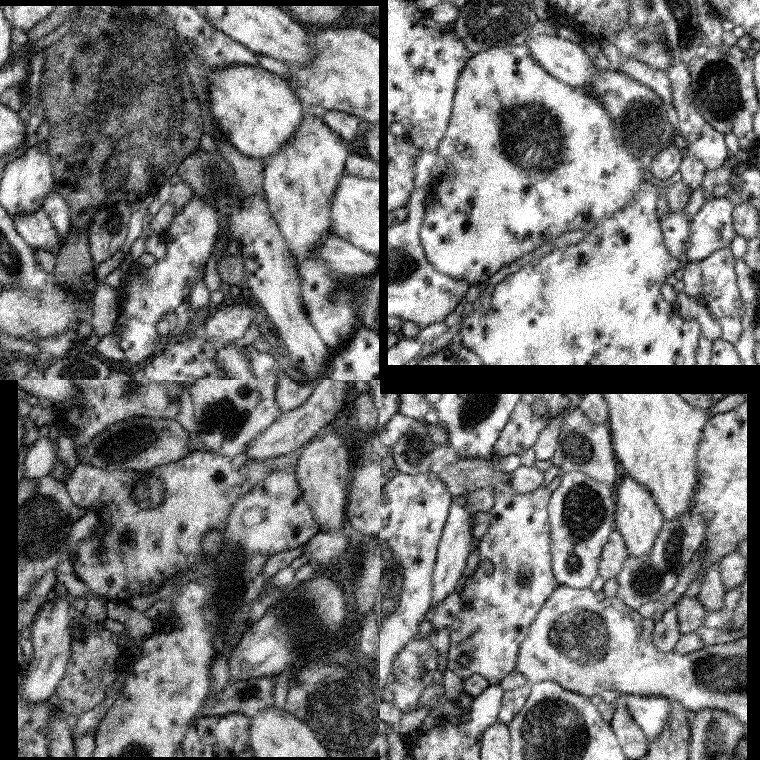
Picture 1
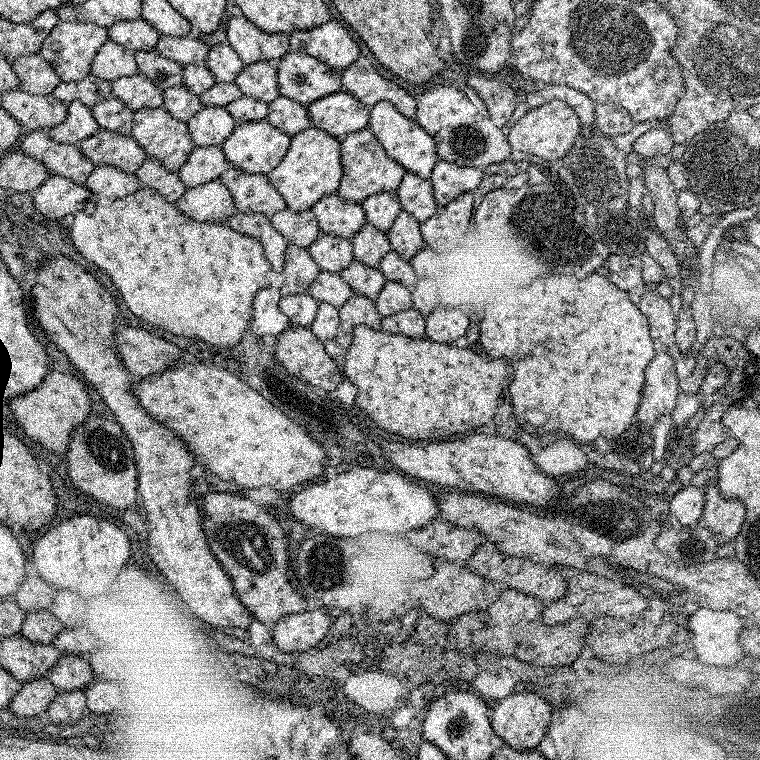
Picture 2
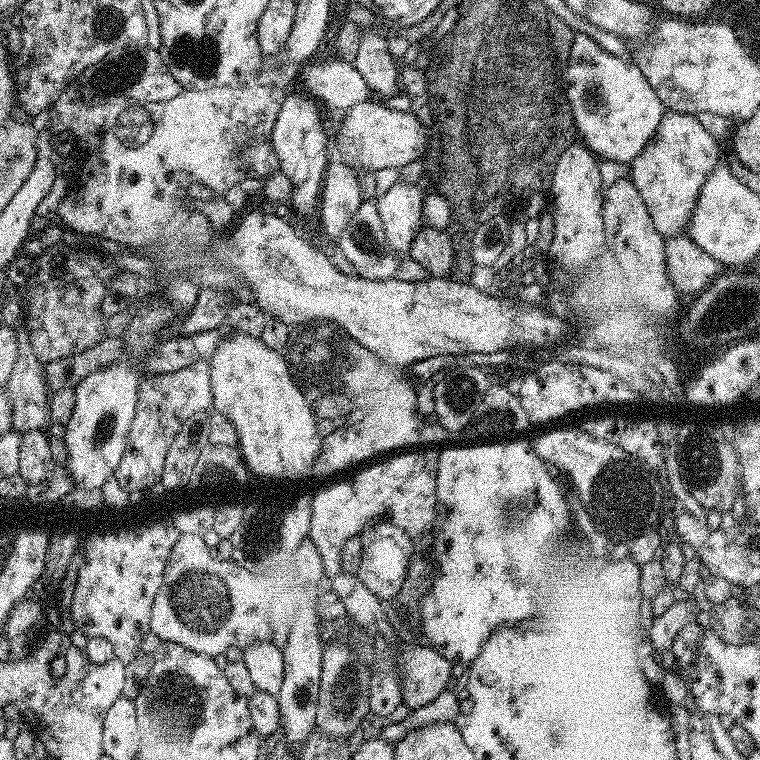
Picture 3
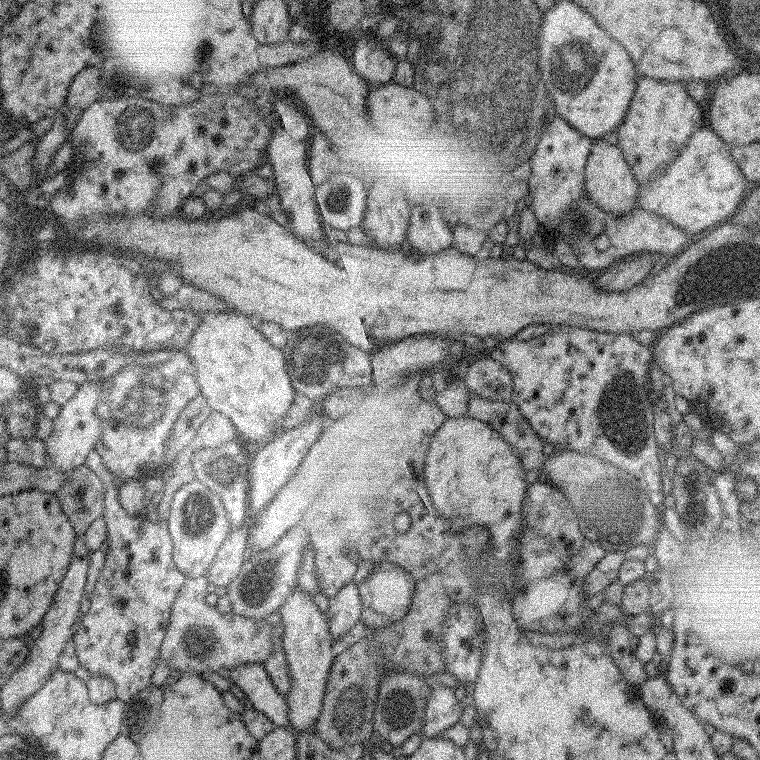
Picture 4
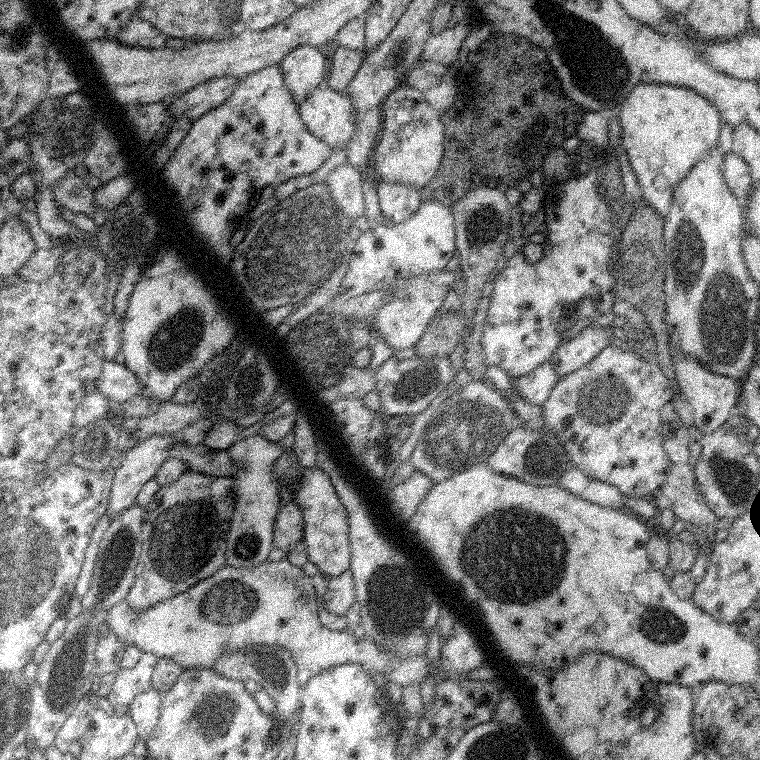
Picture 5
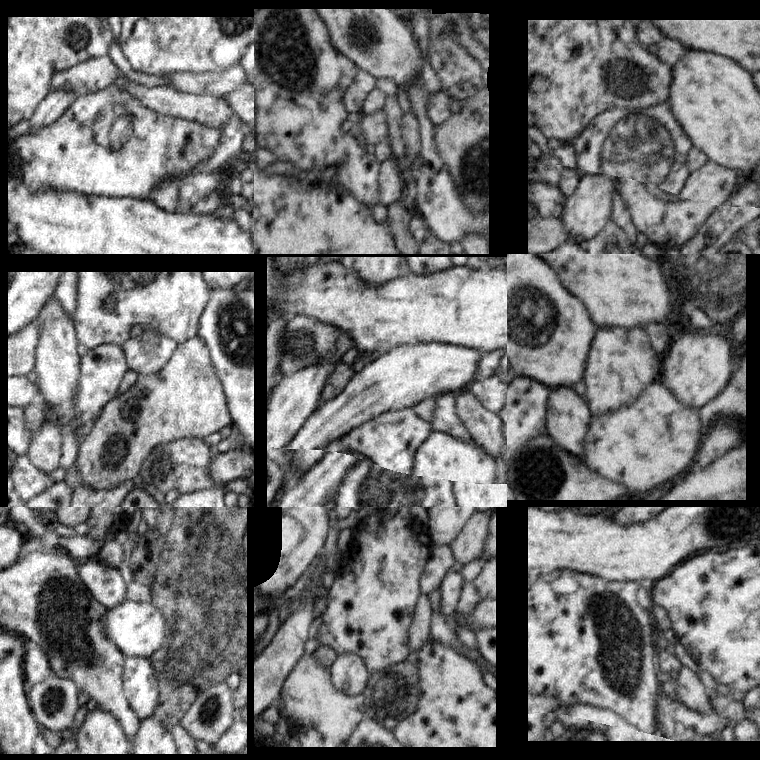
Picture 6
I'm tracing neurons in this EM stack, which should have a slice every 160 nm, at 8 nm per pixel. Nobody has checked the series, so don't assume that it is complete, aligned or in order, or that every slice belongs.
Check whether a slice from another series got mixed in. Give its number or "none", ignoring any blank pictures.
2

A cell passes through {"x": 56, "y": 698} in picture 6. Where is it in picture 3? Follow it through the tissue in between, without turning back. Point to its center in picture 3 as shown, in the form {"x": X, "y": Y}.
{"x": 363, "y": 242}

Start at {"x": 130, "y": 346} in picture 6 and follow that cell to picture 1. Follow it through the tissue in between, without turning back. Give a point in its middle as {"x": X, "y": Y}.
{"x": 398, "y": 184}

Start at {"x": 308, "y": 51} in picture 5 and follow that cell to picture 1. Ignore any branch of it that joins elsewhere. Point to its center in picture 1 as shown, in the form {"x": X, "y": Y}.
{"x": 323, "y": 469}

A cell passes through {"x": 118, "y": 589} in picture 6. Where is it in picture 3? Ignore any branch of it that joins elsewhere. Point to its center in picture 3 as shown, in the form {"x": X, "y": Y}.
{"x": 374, "y": 63}

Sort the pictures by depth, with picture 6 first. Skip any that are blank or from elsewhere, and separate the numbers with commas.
6, 4, 3, 1, 5

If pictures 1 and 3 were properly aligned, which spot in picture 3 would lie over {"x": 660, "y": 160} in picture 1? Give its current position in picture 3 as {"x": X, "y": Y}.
{"x": 649, "y": 531}

